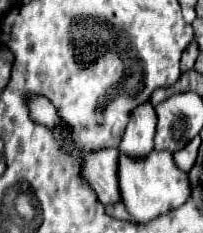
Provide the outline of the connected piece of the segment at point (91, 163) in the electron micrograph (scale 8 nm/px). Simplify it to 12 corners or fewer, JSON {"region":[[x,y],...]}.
{"region":[[118,150],[88,152],[82,174],[108,206],[120,202]]}

